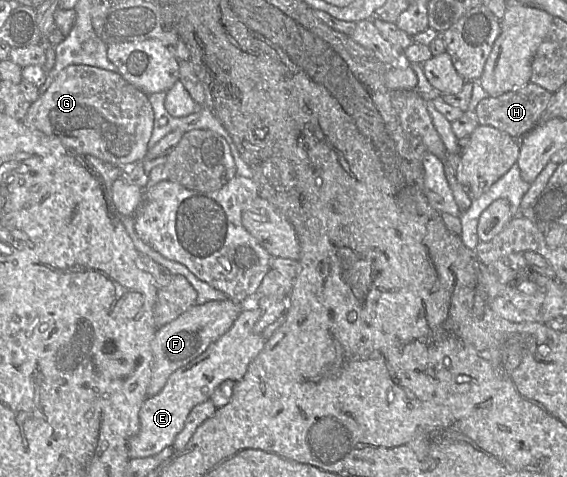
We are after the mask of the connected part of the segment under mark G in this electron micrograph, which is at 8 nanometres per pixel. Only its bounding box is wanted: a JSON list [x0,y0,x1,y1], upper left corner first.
[22,65,154,167]

